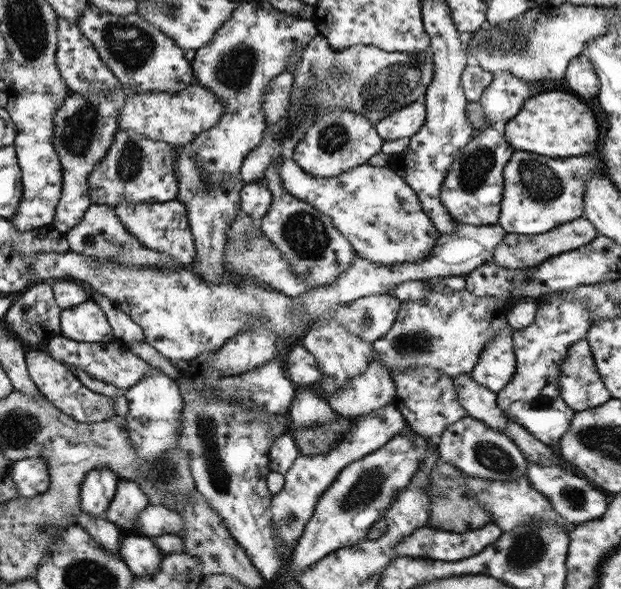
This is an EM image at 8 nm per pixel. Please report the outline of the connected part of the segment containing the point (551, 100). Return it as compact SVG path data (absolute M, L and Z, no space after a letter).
M545 92L529 98L521 112L506 122L503 134L515 151L535 152L549 158L569 158L586 155L597 148L597 122L587 104L571 94Z

